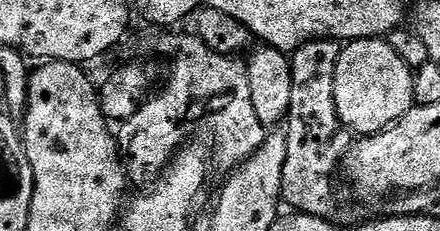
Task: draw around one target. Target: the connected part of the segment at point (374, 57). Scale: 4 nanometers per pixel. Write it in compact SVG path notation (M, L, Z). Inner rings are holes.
M386 38L352 39L339 52L337 73L333 81L333 93L335 94L337 117L348 131L359 137L378 135L379 132L394 127L395 122L415 106L413 101L413 68L405 65L405 61L401 61L401 57L397 57L397 53L393 53Z

